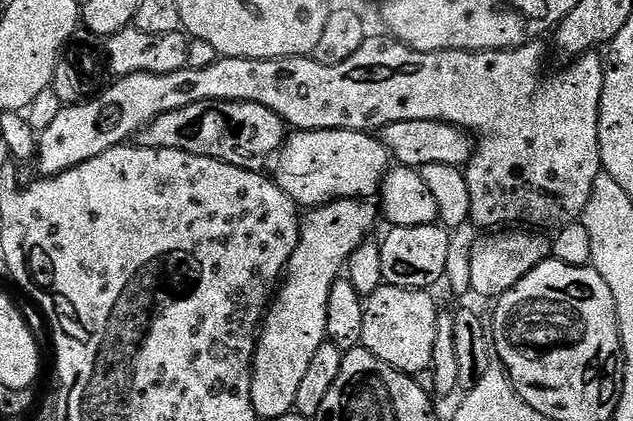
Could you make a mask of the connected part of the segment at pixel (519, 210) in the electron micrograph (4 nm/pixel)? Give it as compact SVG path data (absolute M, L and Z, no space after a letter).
M369 35L367 40L358 46L353 56L346 58L346 62L338 62L338 66L322 66L314 58L307 56L283 56L281 60L243 60L242 58L230 58L229 56L217 58L206 70L194 70L187 67L182 70L174 70L174 74L130 74L121 76L108 89L101 91L94 99L84 104L70 104L61 107L58 118L46 126L46 130L39 133L36 146L35 163L41 177L61 176L66 170L86 162L90 158L98 158L106 150L123 145L137 135L140 129L145 128L154 118L162 114L170 114L170 110L182 110L182 106L194 106L194 102L203 100L241 100L242 102L254 102L274 110L289 129L302 132L314 130L326 130L327 128L341 128L342 130L354 130L355 132L372 132L384 128L390 122L418 122L419 120L437 120L453 124L455 128L465 133L477 136L480 141L475 141L474 151L470 156L470 163L463 169L466 178L466 186L470 186L470 220L477 224L480 230L500 230L505 226L527 226L532 230L555 230L564 228L567 224L575 224L581 219L586 210L586 202L590 202L590 194L594 190L594 182L602 175L600 162L600 139L598 138L598 118L600 117L600 103L602 102L602 90L604 89L604 65L605 61L596 57L595 51L584 53L571 61L569 68L556 72L553 76L544 76L544 48L543 43L529 42L517 48L503 48L502 50L490 50L489 52L463 52L462 50L450 50L449 52L419 52L406 47L395 38L387 35Z

